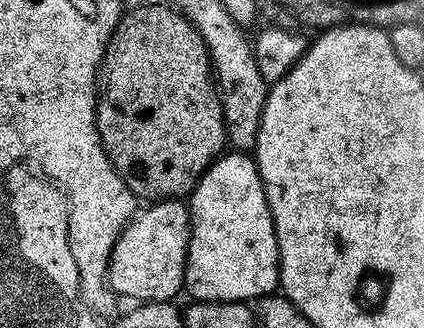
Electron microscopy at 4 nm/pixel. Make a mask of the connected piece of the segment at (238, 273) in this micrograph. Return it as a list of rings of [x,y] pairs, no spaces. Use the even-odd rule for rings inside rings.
[[[244,151],[225,152],[203,173],[190,194],[184,289],[197,301],[252,303],[275,294],[279,284],[280,252],[255,160]]]

